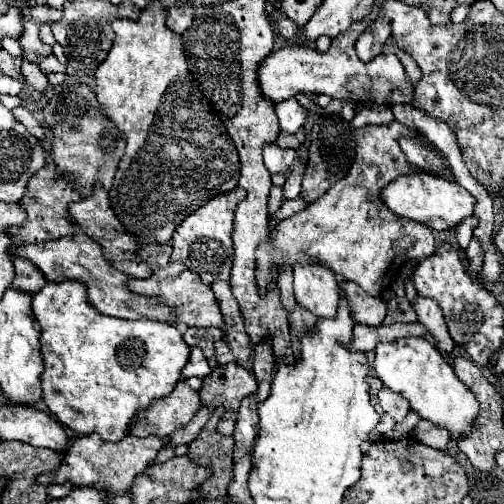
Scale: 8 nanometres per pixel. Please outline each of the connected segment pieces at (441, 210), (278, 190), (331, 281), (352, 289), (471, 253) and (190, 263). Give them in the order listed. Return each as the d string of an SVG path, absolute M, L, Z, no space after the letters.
M425 172L403 174L395 178L381 190L381 200L389 210L393 210L393 214L421 222L433 230L447 230L457 226L461 220L471 216L475 208L475 198L467 190L463 190L457 182L449 182Z
M272 186L268 199L268 212L273 216L281 207L283 203L282 187Z
M299 264L293 274L297 304L317 318L335 318L341 298L335 274L321 264Z
M343 282L341 284L343 296L349 302L351 316L357 324L367 324L367 326L379 326L387 314L387 306L381 298L367 296L355 282Z
M477 238L471 240L471 244L469 244L469 248L467 248L465 254L467 254L467 260L469 260L469 272L471 272L471 276L477 276L479 270L481 270L481 262L483 262L483 248L479 246Z
M235 188L229 194L217 196L207 206L201 206L195 210L195 214L187 216L177 228L171 238L173 254L171 260L183 262L191 272L199 274L203 284L213 284L215 280L229 280L231 274L231 262L233 262L233 242L231 242L231 232L233 232L233 216L237 204L245 198L243 188Z

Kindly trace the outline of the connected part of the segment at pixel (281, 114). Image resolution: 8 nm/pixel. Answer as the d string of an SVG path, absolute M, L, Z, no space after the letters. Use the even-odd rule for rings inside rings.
M295 98L275 104L275 114L279 118L281 130L285 130L285 132L297 132L307 122L307 110L303 106L299 106L299 102Z

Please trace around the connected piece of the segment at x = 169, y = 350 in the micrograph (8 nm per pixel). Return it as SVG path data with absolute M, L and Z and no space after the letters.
M47 282L35 294L31 308L41 326L41 354L45 360L45 372L41 376L43 402L63 426L79 434L99 434L105 442L119 442L129 434L129 424L139 410L145 410L153 400L173 392L187 364L189 346L177 326L147 318L119 320L103 316L87 304L87 292L79 282Z

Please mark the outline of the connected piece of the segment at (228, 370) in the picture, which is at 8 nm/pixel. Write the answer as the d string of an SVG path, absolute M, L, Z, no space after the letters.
M229 362L225 366L213 368L211 376L203 378L199 398L201 404L209 410L217 406L225 408L225 414L217 424L217 432L223 436L231 436L241 400L255 392L257 392L257 380L253 372L245 370L237 362Z

